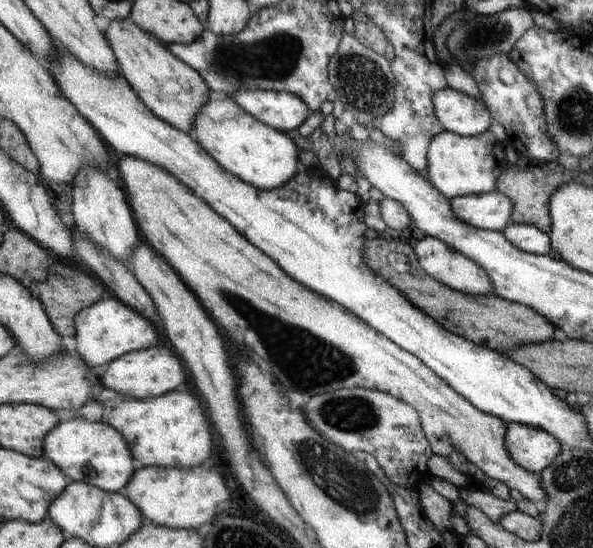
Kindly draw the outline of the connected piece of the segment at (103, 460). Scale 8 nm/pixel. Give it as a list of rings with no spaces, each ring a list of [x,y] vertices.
[[[78,416],[71,420],[63,420],[47,435],[44,436],[44,454],[43,456],[53,461],[72,481],[86,482],[97,488],[101,488],[105,492],[117,492],[119,488],[127,486],[131,482],[132,474],[136,471],[138,463],[132,457],[132,451],[128,447],[128,441],[117,432],[115,428],[111,428],[109,423],[89,421]]]

